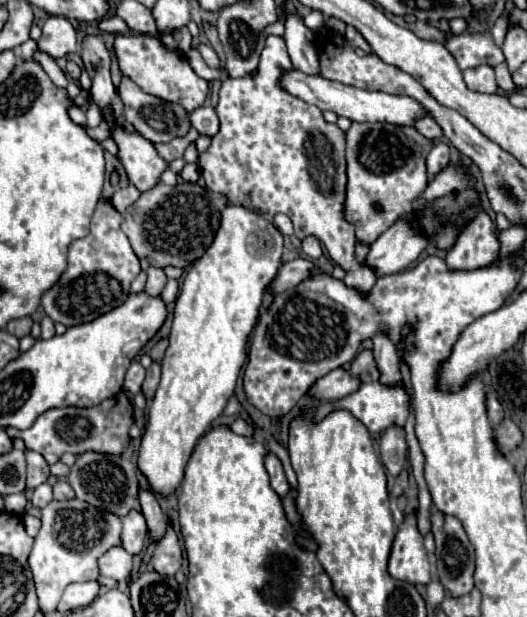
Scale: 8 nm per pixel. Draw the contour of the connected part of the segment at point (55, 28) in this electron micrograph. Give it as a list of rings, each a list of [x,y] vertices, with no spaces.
[[[49,16],[43,24],[43,36],[39,38],[39,50],[51,54],[53,58],[77,52],[77,30],[67,18]]]

